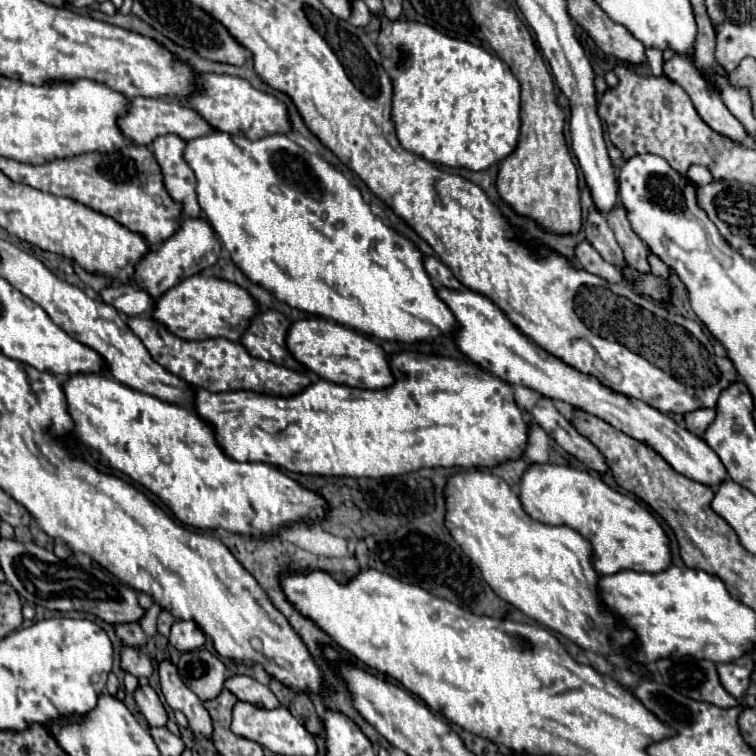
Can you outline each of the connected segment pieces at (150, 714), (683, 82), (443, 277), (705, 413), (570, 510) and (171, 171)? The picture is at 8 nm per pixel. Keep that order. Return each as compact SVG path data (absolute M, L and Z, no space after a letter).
M149 685L137 687L133 697L141 715L147 719L149 727L163 727L167 723L167 713L159 701L159 695Z
M675 55L673 59L665 61L663 73L671 81L677 81L685 89L685 93L689 93L693 105L697 105L697 113L705 117L705 123L711 129L717 129L717 133L733 141L743 141L745 127L731 115L721 97L717 97L713 87L707 85L707 81L701 77L697 67L687 57Z
M427 257L423 265L425 265L425 271L429 273L429 277L437 285L443 285L443 287L449 287L449 289L459 289L461 287L461 283L455 279L451 269L447 265L443 265L437 257Z
M697 409L691 413L685 413L685 425L697 437L705 433L705 429L713 423L713 419L715 419L715 409Z
M535 463L521 477L519 501L535 521L545 525L567 525L579 531L591 543L593 567L601 575L617 573L617 569L659 573L671 565L669 539L659 521L635 499L621 495L587 471L567 465Z
M163 135L153 141L153 155L161 167L163 185L171 199L181 205L183 215L201 219L203 213L197 203L195 175L183 159L183 147L185 141L181 141L177 135Z

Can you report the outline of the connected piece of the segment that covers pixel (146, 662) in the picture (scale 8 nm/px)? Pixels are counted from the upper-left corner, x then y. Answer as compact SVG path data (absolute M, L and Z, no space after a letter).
M123 645L121 649L121 669L135 677L149 677L153 673L153 663L139 649Z

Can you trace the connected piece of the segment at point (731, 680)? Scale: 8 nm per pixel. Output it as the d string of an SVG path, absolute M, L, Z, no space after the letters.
M717 663L717 671L721 677L721 683L725 685L727 693L733 697L741 699L751 683L751 669L745 665L735 665L735 663Z

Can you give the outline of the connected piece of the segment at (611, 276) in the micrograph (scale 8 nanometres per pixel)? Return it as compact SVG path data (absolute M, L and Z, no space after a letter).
M581 241L581 243L577 245L577 249L575 249L575 257L577 257L577 263L579 263L585 271L589 271L589 273L599 275L599 277L603 277L603 279L607 279L607 281L613 281L613 283L623 281L623 273L621 273L615 265L607 263L607 261L591 247L591 243Z

